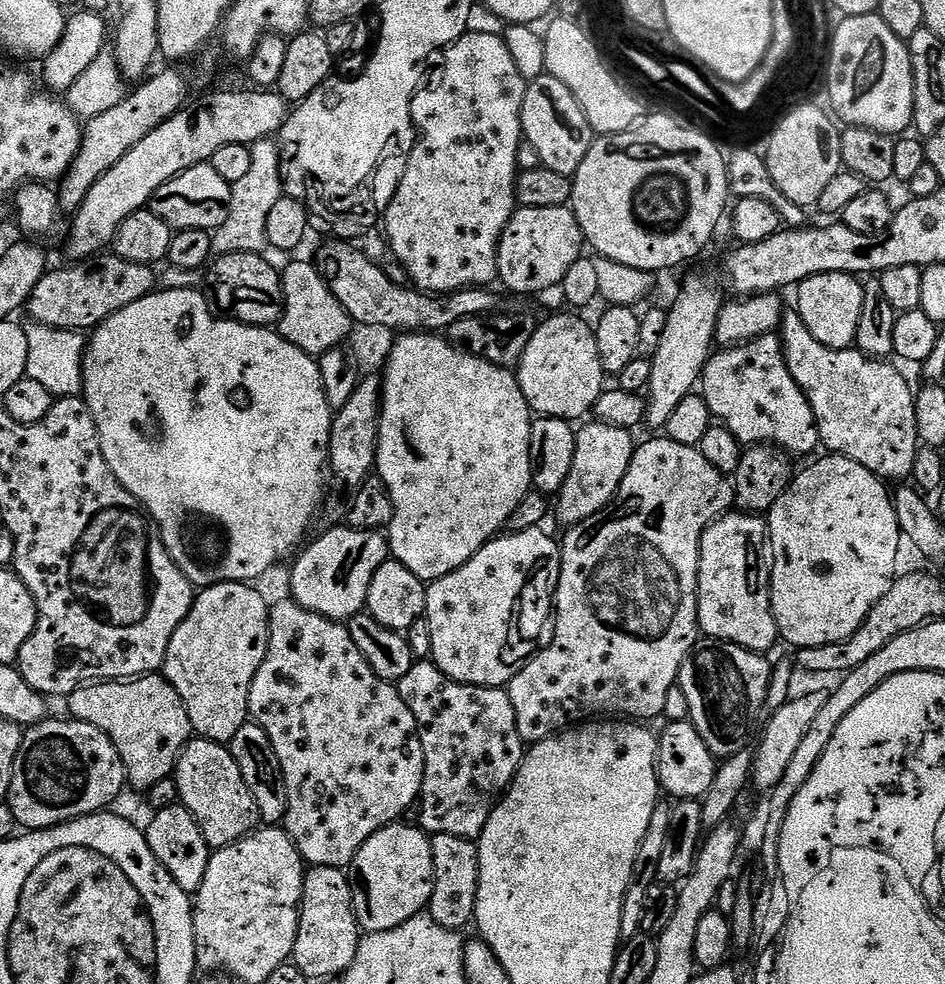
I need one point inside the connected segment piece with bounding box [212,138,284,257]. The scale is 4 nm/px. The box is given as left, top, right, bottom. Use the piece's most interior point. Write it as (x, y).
(260, 189)

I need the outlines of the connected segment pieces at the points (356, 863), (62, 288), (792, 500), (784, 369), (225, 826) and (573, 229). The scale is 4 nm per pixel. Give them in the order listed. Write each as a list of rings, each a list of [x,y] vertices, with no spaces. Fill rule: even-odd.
[[[397,822],[380,828],[354,854],[352,863],[346,869],[346,875],[352,891],[352,909],[356,921],[365,933],[394,930],[410,918],[421,915],[427,909],[434,890],[434,854],[429,833],[419,826]]]
[[[100,254],[68,267],[72,268],[45,272],[38,286],[34,286],[26,312],[35,323],[71,332],[94,330],[106,318],[130,306],[130,302],[138,302],[138,298],[146,298],[158,288],[157,273],[149,265],[126,262],[115,254]]]
[[[824,454],[817,464],[812,464],[809,468],[804,468],[795,473],[792,483],[789,484],[782,498],[774,502],[774,506],[766,513],[768,521],[768,542],[770,545],[770,571],[772,574],[772,613],[776,619],[776,630],[781,641],[793,644],[793,649],[813,648],[814,646],[826,646],[834,642],[848,640],[860,629],[862,622],[870,614],[872,607],[882,599],[890,590],[892,581],[897,579],[896,563],[900,560],[900,544],[902,537],[898,518],[894,514],[890,488],[885,481],[881,480],[866,466],[854,462],[845,456],[835,454]]]
[[[779,335],[760,336],[756,340],[713,351],[704,367],[702,395],[713,417],[738,438],[741,446],[775,446],[793,457],[804,456],[821,447],[816,415],[806,394],[790,374]]]
[[[203,738],[189,740],[176,761],[174,779],[180,792],[179,803],[194,814],[209,848],[225,848],[257,831],[261,818],[258,806],[254,806],[254,794],[242,782],[242,770],[238,770],[238,762],[225,745]]]
[[[517,207],[513,212],[510,222],[500,239],[498,258],[499,283],[504,283],[512,292],[520,296],[532,296],[535,292],[544,292],[547,288],[563,285],[566,278],[566,270],[574,266],[582,258],[580,251],[585,251],[586,241],[582,230],[578,226],[578,218],[572,212],[571,207],[562,208],[521,208]]]

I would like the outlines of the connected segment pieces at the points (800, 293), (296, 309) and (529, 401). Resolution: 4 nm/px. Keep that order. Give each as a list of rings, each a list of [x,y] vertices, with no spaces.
[[[847,272],[818,274],[803,280],[795,292],[795,311],[799,312],[806,330],[810,330],[810,334],[814,334],[822,346],[851,348],[855,345],[864,297],[864,284],[857,277]]]
[[[296,260],[282,268],[284,282],[284,315],[278,321],[278,331],[294,346],[313,358],[341,347],[354,329],[354,321],[348,311],[334,298],[330,286],[324,280],[319,267],[308,260]]]
[[[552,316],[549,320],[541,319],[536,326],[534,338],[530,338],[530,346],[522,354],[518,365],[520,389],[524,402],[537,417],[553,416],[559,420],[576,422],[579,416],[584,416],[595,409],[600,393],[605,391],[606,373],[598,358],[598,342],[591,323],[579,320],[576,316]]]

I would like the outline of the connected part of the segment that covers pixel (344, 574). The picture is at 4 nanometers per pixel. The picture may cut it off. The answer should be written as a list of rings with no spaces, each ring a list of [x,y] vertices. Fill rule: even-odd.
[[[332,526],[329,532],[322,533],[306,548],[295,557],[291,599],[306,610],[331,620],[347,622],[353,616],[361,615],[368,603],[370,581],[374,579],[378,566],[390,558],[387,535],[383,531],[367,532],[347,526]]]

